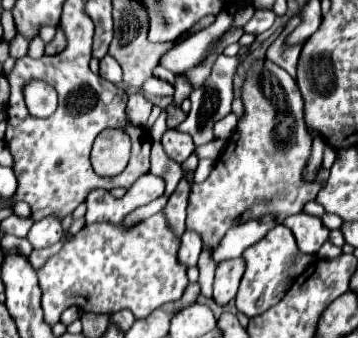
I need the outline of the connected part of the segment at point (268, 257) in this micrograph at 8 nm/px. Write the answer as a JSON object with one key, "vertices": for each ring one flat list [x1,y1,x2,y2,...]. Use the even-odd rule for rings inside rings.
{"vertices":[[283,225,273,227,259,243,245,249,241,257,245,261,245,275,243,275,239,291,235,295,235,305,237,305,237,311,247,315,249,319,265,313,275,303,279,303,283,299,283,295,289,291,289,285,293,285,293,281,313,261,311,255,299,253,293,233]]}

